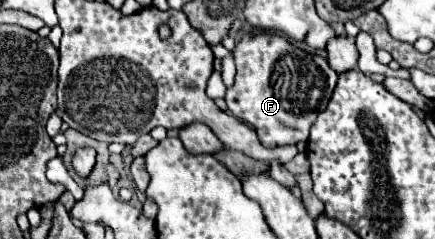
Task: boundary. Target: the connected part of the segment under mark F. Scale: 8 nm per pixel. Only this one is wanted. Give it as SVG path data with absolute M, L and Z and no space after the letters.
M274 32L244 34L236 42L232 54L222 58L222 78L224 84L230 86L224 96L228 110L238 120L256 128L264 146L284 146L308 140L312 122L326 108L336 88L338 74L328 66L326 58L300 50Z

